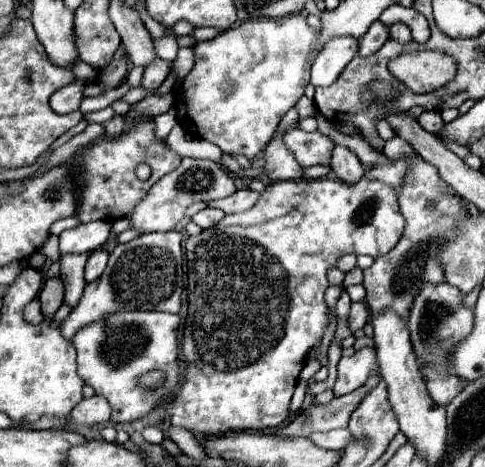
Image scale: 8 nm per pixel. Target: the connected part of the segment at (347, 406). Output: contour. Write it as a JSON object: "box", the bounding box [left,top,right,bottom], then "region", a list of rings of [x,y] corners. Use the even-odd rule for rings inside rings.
{"box":[278,374,380,438],"region":[[[374,374],[356,392],[334,396],[328,404],[314,402],[312,406],[308,406],[308,410],[302,410],[302,414],[296,414],[296,418],[286,428],[278,430],[278,434],[294,438],[294,436],[310,436],[312,432],[330,432],[336,428],[346,428],[354,408],[360,404],[364,394],[378,384],[378,380],[380,378]]]}

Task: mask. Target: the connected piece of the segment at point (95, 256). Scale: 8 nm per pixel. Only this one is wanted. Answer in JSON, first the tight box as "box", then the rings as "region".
{"box":[84,250,108,282],"region":[[[94,250],[86,262],[86,270],[84,270],[86,282],[94,282],[96,278],[100,278],[100,274],[106,268],[106,262],[108,262],[108,252],[106,250]]]}

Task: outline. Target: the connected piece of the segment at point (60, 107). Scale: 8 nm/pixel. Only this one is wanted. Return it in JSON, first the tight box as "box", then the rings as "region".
{"box":[50,80,94,114],"region":[[[74,80],[70,84],[66,84],[64,88],[56,90],[52,96],[50,96],[50,106],[56,114],[68,114],[68,112],[74,112],[80,108],[80,102],[84,98],[84,88],[94,82],[94,80]]]}

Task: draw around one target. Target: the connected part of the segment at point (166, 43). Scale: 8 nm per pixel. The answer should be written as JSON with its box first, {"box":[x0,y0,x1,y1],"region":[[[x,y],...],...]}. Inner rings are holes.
{"box":[154,30,178,62],"region":[[[168,30],[168,36],[160,38],[160,40],[154,40],[154,46],[156,46],[156,52],[162,60],[168,60],[172,62],[176,58],[176,52],[178,52],[178,44],[176,44],[176,34],[172,30]]]}

